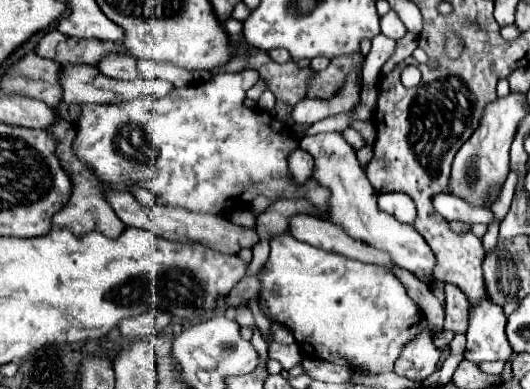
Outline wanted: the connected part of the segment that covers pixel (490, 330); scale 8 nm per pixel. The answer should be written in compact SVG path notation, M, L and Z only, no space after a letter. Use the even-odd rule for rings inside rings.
M487 300L471 306L465 358L469 362L509 362L513 348L507 340L505 324L507 318L501 306Z

